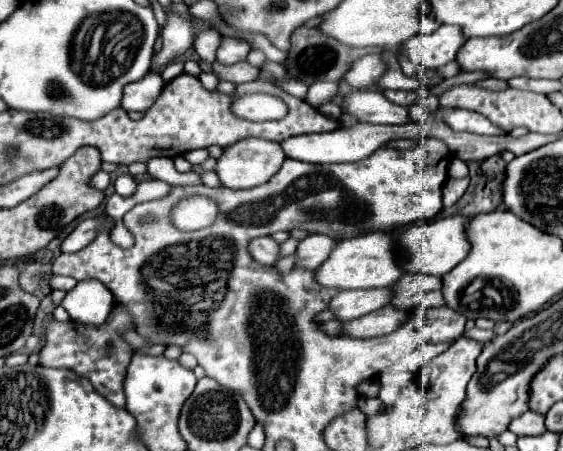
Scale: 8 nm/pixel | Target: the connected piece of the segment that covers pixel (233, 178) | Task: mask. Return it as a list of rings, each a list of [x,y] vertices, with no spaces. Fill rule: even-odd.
[[[246,138],[224,150],[222,158],[216,162],[216,174],[220,176],[220,180],[226,188],[248,190],[248,188],[266,184],[282,168],[284,160],[286,160],[286,156],[278,142],[270,142],[270,140],[262,140],[262,138]]]

